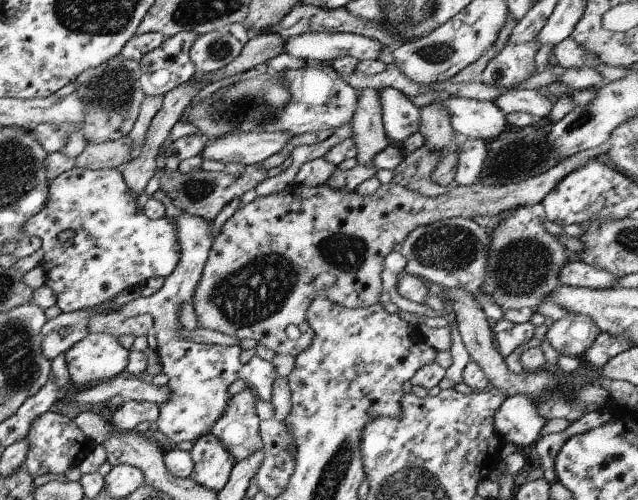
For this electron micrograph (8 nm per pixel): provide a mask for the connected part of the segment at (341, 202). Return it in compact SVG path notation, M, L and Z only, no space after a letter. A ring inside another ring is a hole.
M597 146L575 152L546 172L517 183L504 186L456 184L448 192L437 194L435 197L421 195L393 182L379 184L370 195L359 195L355 190L331 189L325 184L307 187L293 183L275 194L256 196L231 213L220 227L217 236L212 239L190 301L196 317L196 327L234 338L253 339L275 354L297 355L311 343L313 337L313 330L308 326L305 317L312 300L321 296L349 309L379 303L379 295L384 289L381 279L383 262L392 252L393 245L401 243L413 228L447 218L471 220L473 217L485 215L493 217L523 206L538 208L543 197L563 176L587 163L589 159L604 159L606 154L606 146Z

